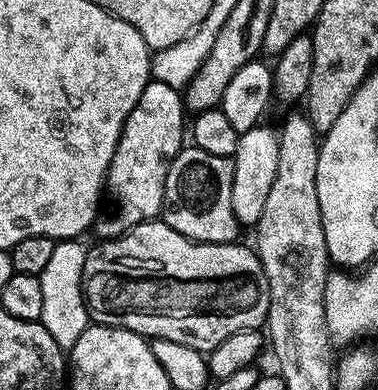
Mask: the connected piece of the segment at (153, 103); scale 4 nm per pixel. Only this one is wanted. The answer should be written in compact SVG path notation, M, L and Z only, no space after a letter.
M155 79L149 80L142 91L142 99L138 99L122 127L118 147L110 159L106 182L109 205L108 210L106 205L94 222L97 238L120 237L134 226L161 216L166 175L185 141L186 110L181 90Z

